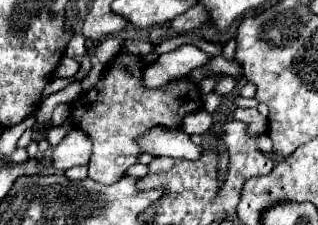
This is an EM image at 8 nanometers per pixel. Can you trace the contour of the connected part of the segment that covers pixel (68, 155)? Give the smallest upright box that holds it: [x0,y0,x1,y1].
[52,129,92,171]

